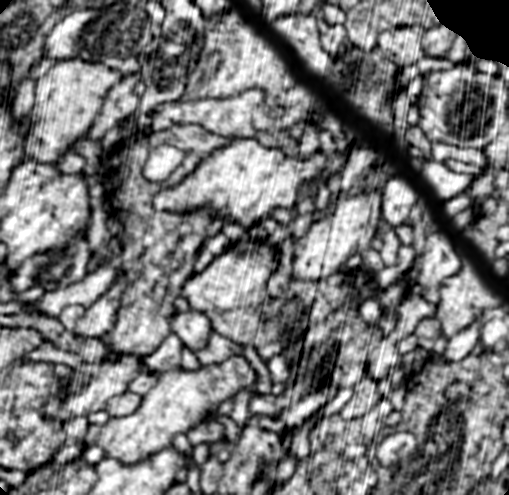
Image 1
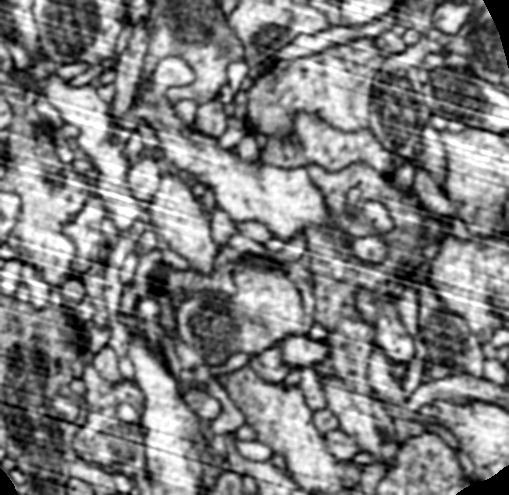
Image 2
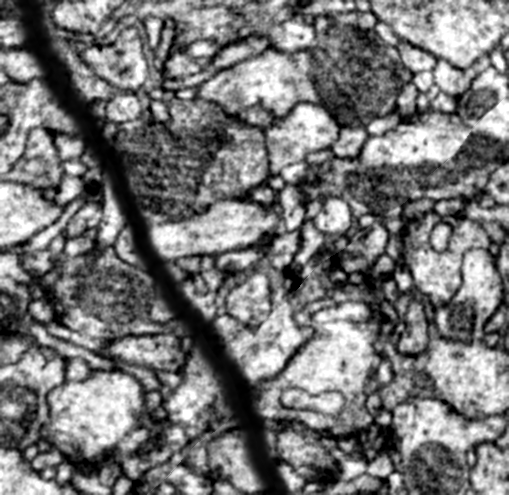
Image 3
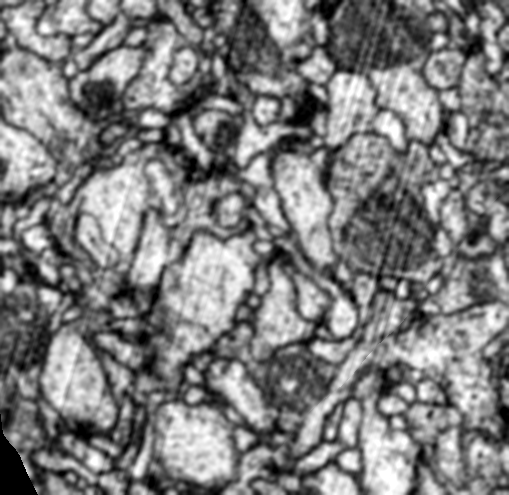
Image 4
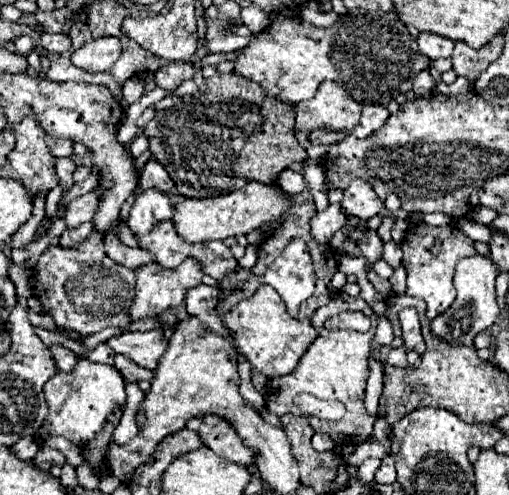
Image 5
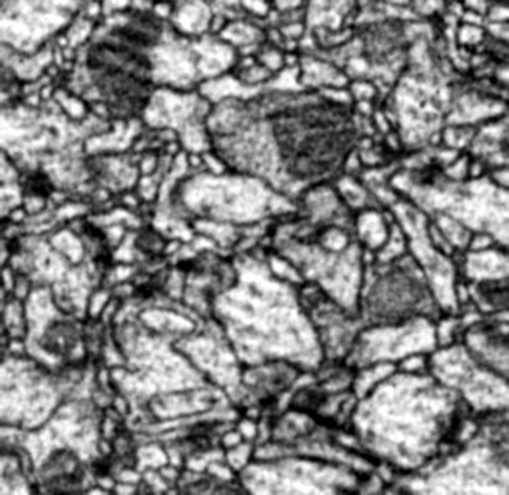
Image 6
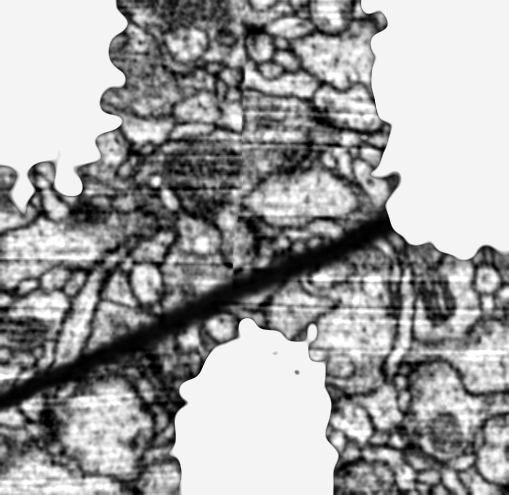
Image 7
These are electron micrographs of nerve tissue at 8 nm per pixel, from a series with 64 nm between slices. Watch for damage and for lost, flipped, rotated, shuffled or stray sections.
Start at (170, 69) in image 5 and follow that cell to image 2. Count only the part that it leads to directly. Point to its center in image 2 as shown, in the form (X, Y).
(105, 361)

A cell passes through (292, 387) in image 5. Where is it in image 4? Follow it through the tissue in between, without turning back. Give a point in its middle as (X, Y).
(117, 198)

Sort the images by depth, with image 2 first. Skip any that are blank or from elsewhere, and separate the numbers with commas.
2, 1, 7, 6, 4, 3, 5

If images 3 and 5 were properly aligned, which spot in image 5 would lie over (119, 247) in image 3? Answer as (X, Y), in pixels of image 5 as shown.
(108, 243)

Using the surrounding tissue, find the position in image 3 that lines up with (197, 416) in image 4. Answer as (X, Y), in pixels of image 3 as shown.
(134, 399)

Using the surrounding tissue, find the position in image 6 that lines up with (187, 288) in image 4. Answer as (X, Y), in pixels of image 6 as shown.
(267, 345)

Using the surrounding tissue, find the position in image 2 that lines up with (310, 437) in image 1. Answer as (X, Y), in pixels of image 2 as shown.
(147, 418)

